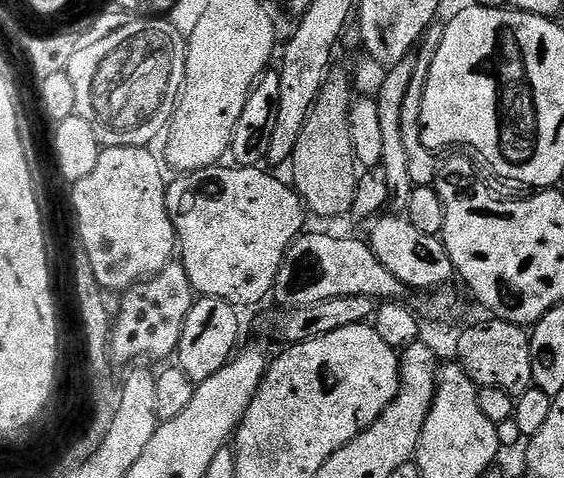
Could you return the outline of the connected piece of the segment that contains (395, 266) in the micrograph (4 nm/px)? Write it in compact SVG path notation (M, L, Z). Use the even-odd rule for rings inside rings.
M380 215L367 226L368 234L366 240L372 247L372 253L382 259L382 267L398 275L398 279L409 290L420 289L419 291L431 291L445 288L448 280L453 280L454 270L452 260L448 254L443 240L439 236L422 234L413 227L403 216Z

